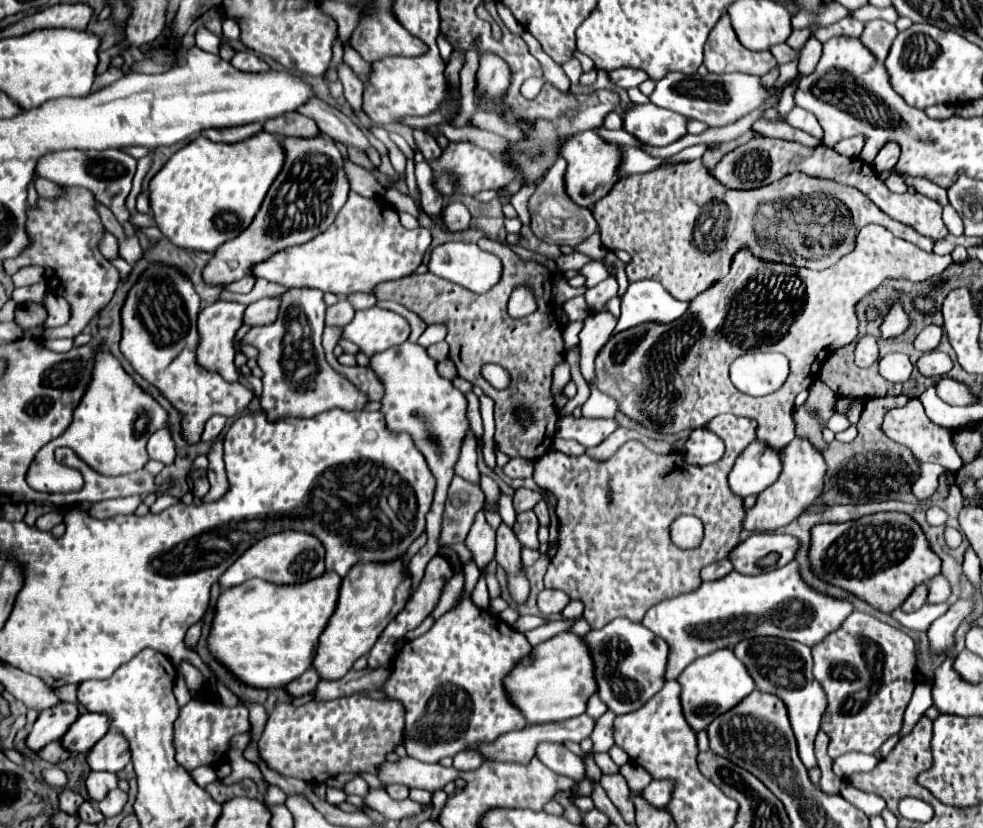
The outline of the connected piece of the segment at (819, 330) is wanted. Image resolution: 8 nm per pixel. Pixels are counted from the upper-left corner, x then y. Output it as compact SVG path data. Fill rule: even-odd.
M866 225L858 233L854 251L844 255L836 265L822 271L764 261L756 257L748 247L744 247L734 255L728 275L702 291L698 297L694 297L680 319L672 323L644 323L612 335L596 357L594 385L602 393L616 399L618 411L642 423L654 433L676 435L682 431L692 431L696 427L704 427L720 413L732 413L738 417L754 419L758 423L756 439L764 441L772 449L782 449L794 439L794 397L809 389L818 376L822 361L834 349L856 341L858 319L854 315L854 305L872 289L876 289L886 277L922 281L936 273L942 273L942 269L950 263L950 255L940 257L934 253L926 253L916 245L894 237L880 225ZM746 339L750 339L750 343L754 339L754 351L764 351L768 347L768 351L784 353L790 361L790 375L786 383L772 395L748 397L730 383L728 367L736 357L746 353Z

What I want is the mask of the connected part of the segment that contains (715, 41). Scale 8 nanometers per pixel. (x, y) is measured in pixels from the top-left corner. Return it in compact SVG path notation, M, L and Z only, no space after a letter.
M724 15L710 31L704 45L704 65L708 71L714 73L742 71L762 77L776 65L776 59L770 51L744 49L728 21L728 15Z

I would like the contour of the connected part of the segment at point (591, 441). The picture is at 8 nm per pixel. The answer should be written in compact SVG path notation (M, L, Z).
M562 417L558 421L558 437L574 439L582 443L586 449L600 445L612 431L616 431L616 419L576 419L576 417Z

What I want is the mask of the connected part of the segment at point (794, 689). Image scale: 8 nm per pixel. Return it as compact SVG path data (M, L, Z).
M756 637L756 639L740 641L734 647L734 655L746 665L758 691L772 693L786 703L790 725L792 725L792 731L798 741L800 759L808 769L817 766L817 760L814 757L814 737L818 733L820 717L826 709L826 697L824 697L824 691L820 689L818 681L812 677L810 647L802 645L798 641L790 641L790 639Z

